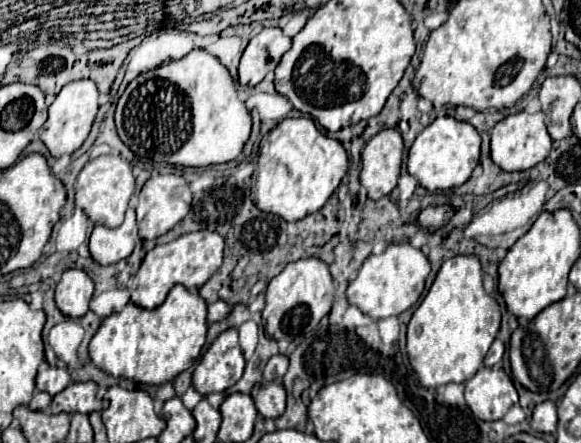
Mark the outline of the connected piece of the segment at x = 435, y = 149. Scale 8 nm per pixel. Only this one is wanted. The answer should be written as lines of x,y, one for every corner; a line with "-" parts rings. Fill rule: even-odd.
441,116
415,138
407,156
407,170
429,192
455,188
465,184
473,168
477,166
479,146
481,146
481,136
473,124
455,120
453,116

